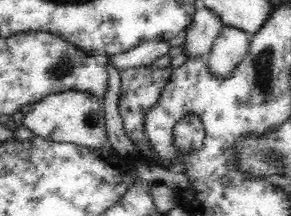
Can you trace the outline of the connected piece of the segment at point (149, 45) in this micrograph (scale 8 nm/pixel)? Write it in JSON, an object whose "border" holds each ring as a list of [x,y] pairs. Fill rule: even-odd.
{"border":[[[165,38],[152,39],[139,43],[129,51],[105,57],[107,65],[112,64],[119,71],[123,68],[145,67],[159,57],[163,57],[171,49],[171,43]]]}

